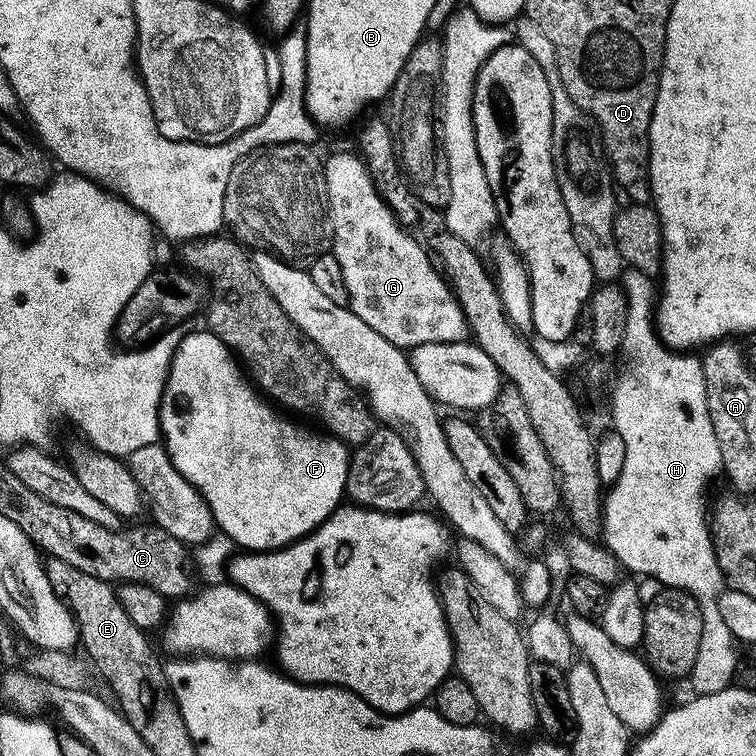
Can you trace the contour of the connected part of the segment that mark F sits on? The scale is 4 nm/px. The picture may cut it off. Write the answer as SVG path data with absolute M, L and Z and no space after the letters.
M207 330L181 335L180 344L172 353L172 365L168 368L168 377L164 383L164 393L160 399L160 435L162 445L168 452L170 462L173 463L182 477L186 478L190 486L194 487L204 497L212 516L215 527L223 535L232 539L237 549L249 552L270 552L273 548L282 548L301 540L303 536L314 531L318 525L328 519L337 508L341 507L345 499L346 478L348 477L348 462L350 459L349 445L343 444L334 436L321 434L319 431L307 432L304 428L295 428L288 420L279 416L281 413L253 385L249 377L242 371L241 365L228 347L213 333Z

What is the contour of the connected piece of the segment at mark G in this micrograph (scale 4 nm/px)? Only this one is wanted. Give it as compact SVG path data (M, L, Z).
M355 151L352 152L336 152L329 160L323 161L328 211L332 218L330 255L338 258L338 266L342 266L342 278L348 291L347 307L358 314L358 318L362 318L370 330L378 330L382 338L405 350L417 348L426 342L453 344L459 340L468 340L468 321L464 319L460 303L456 301L441 269L434 263L423 243L397 220L391 206L381 198L367 164Z

